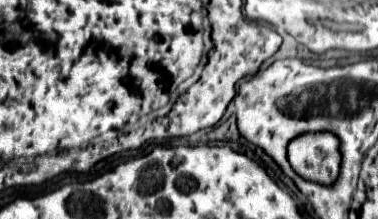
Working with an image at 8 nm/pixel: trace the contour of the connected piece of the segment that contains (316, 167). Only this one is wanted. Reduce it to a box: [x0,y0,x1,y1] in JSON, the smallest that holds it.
[287,132,341,184]

